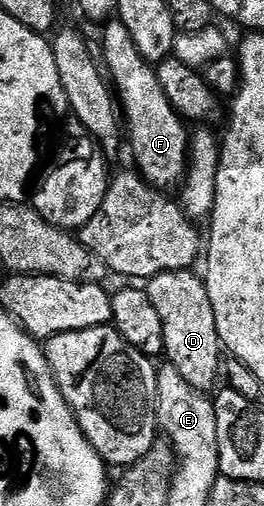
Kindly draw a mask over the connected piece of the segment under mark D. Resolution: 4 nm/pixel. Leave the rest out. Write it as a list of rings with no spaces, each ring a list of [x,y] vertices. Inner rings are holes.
[[[182,269],[159,273],[146,282],[145,292],[157,307],[157,315],[161,315],[161,323],[165,327],[166,360],[180,372],[181,378],[191,388],[210,391],[221,381],[221,342],[217,335],[217,319],[213,319],[213,303],[209,303],[207,282],[195,271]]]

